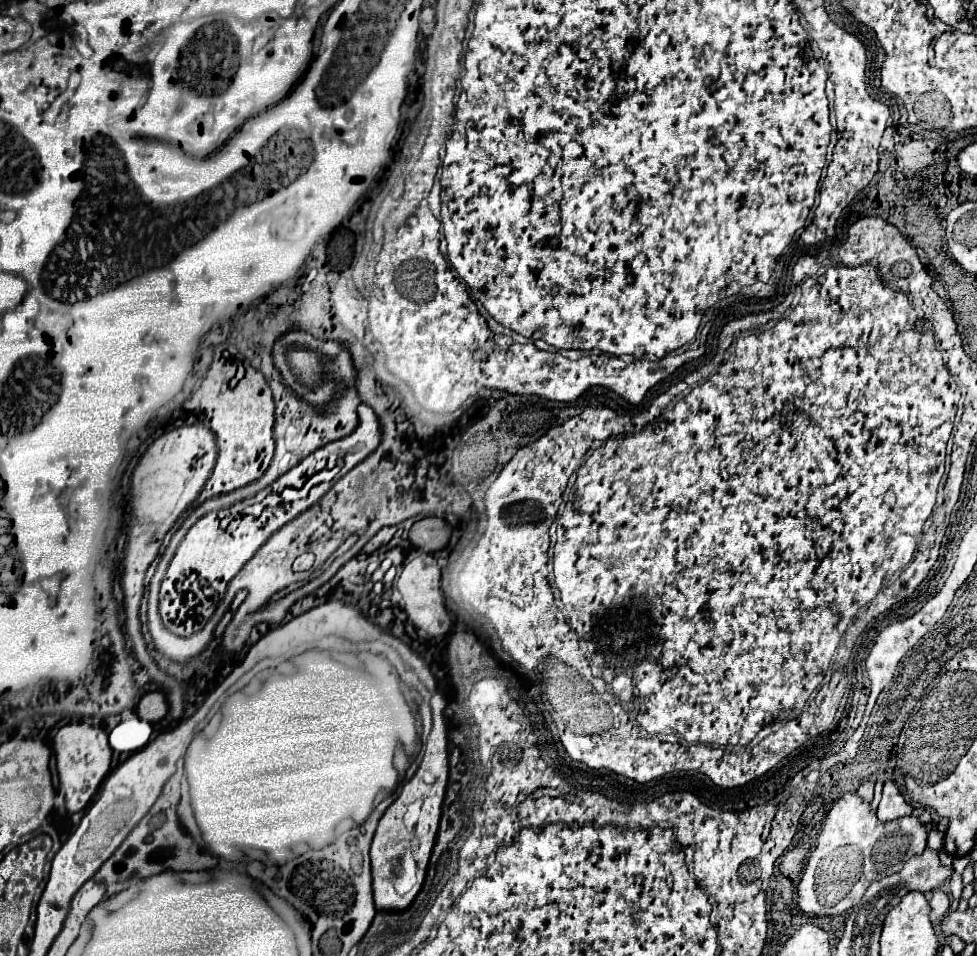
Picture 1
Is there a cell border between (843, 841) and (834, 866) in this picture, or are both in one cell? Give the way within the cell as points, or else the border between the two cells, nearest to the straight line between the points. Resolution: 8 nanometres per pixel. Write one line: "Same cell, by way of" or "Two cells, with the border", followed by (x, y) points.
Same cell, by way of (833, 845), (831, 854), (834, 863)

